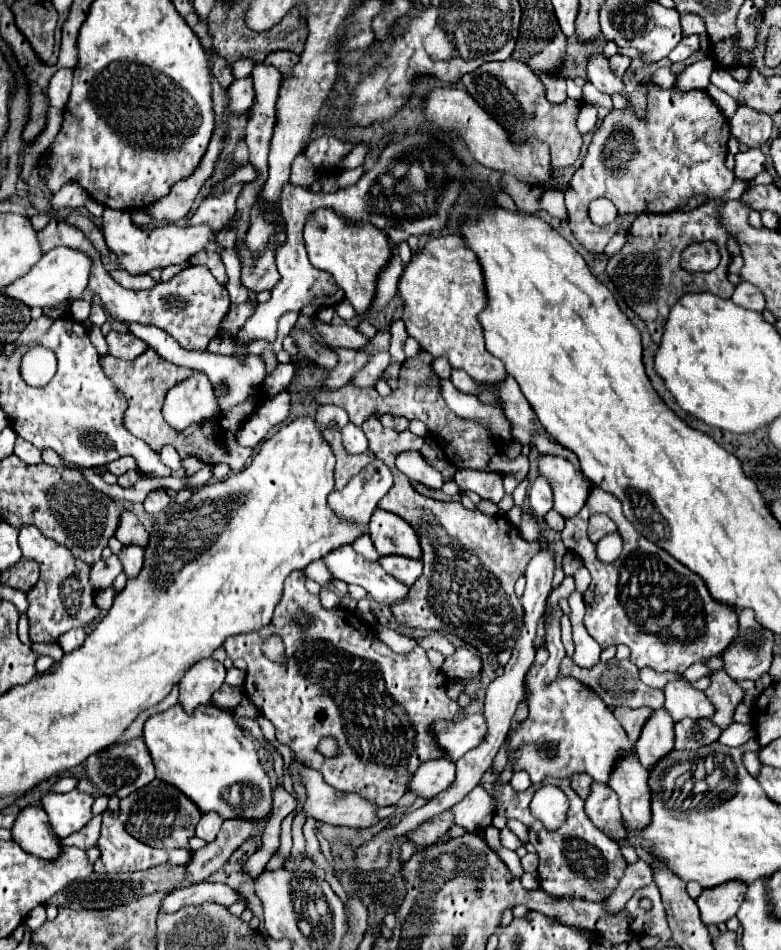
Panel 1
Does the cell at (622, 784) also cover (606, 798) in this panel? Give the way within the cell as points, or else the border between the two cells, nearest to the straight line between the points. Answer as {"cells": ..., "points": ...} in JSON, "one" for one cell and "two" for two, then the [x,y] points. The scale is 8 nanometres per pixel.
{"cells":"two","points":[[608,784],[616,792],[616,795],[618,795],[619,808],[622,812],[623,817],[622,821]]}

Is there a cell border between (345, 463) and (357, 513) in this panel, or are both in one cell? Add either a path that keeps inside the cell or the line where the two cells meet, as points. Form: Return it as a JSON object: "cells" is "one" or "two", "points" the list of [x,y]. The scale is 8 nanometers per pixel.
{"cells":"two","points":[[335,490],[342,490],[346,487],[364,467],[375,461],[375,458]]}

